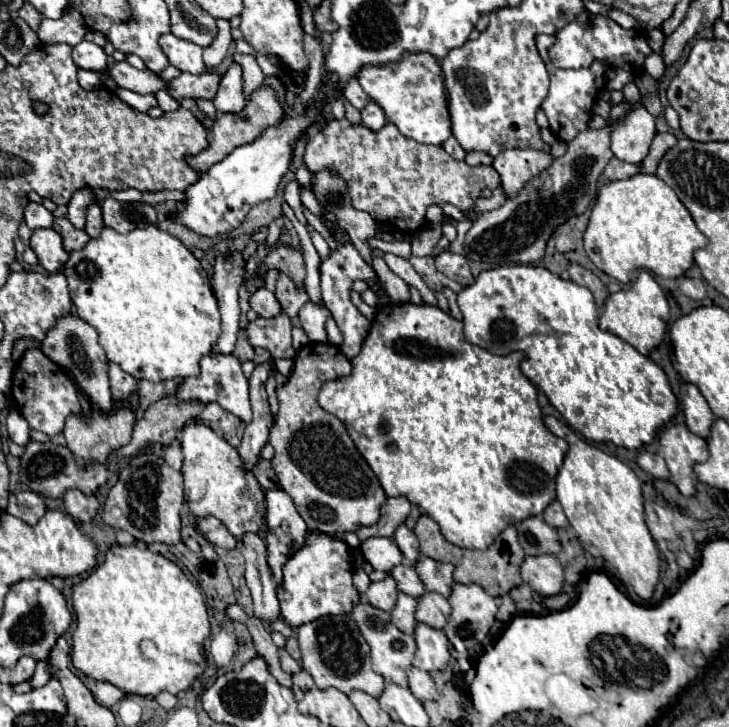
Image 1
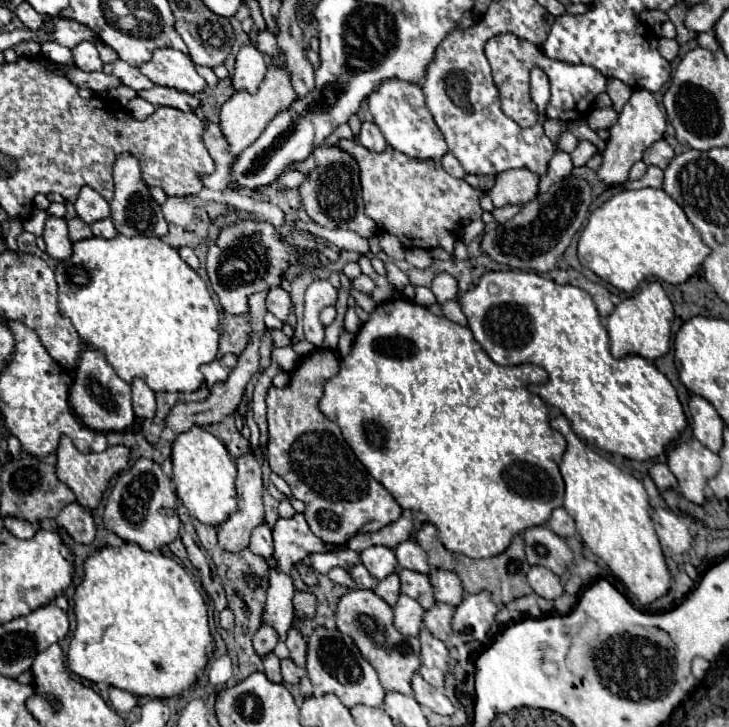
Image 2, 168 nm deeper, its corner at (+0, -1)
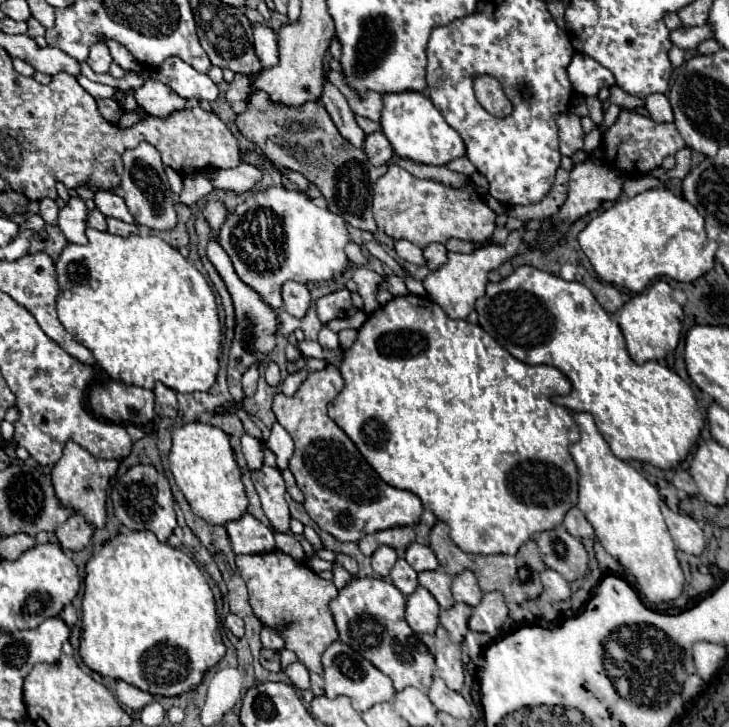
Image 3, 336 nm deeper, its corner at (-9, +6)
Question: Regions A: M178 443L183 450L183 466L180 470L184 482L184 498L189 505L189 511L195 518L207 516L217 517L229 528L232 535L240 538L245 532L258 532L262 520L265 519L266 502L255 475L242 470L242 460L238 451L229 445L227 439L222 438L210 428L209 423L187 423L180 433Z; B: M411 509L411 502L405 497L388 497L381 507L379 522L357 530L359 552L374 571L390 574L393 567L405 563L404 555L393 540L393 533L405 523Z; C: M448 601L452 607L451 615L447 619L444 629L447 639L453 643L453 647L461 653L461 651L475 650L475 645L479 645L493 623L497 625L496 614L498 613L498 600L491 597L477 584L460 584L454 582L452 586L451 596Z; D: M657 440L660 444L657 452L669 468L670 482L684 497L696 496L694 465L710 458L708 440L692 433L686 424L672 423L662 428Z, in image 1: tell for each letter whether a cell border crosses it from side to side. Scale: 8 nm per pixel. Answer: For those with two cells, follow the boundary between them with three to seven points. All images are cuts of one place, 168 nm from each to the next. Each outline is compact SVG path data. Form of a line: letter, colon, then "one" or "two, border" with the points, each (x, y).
A: one
B: two, border (392, 538), (389, 536), (371, 536), (360, 544)
C: one
D: one

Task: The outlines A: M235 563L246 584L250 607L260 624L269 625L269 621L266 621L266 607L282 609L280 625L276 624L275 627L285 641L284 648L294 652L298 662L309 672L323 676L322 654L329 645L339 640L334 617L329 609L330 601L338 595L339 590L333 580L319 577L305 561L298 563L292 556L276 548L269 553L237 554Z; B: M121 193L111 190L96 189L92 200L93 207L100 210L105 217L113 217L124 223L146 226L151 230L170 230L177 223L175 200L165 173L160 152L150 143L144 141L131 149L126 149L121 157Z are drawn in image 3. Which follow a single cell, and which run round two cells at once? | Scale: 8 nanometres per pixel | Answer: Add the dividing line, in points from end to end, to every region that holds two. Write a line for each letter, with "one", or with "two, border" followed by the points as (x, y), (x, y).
A: one
B: two, border (118, 194), (123, 198), (126, 208), (136, 223)

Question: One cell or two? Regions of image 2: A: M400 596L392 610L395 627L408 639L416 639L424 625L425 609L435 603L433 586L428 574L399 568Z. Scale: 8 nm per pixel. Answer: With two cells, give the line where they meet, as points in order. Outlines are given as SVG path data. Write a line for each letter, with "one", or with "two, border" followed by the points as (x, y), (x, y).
A: two, border (400, 593), (402, 592), (412, 597), (424, 609)

